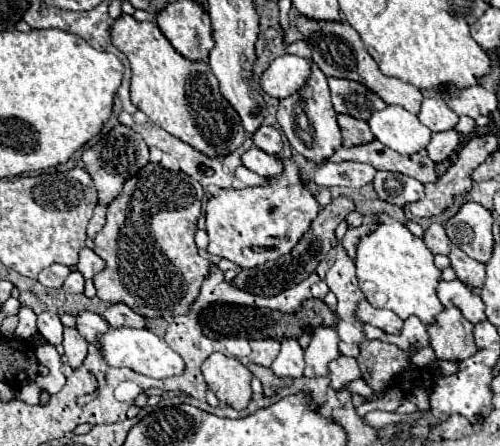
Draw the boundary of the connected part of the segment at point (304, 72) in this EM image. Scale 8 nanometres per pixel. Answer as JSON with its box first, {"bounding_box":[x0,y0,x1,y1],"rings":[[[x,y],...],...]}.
{"bounding_box":[258,54,310,98],"rings":[[[284,54],[270,62],[270,66],[258,78],[258,86],[264,94],[274,98],[286,98],[306,84],[310,76],[310,64],[300,56]]]}

